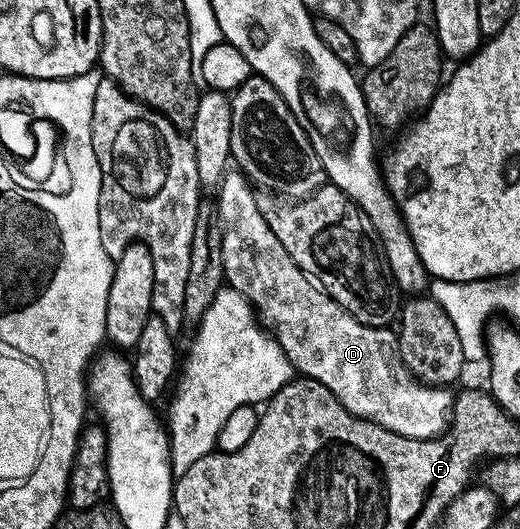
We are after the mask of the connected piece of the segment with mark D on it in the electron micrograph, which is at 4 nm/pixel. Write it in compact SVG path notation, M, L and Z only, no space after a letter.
M225 171L217 185L218 192L217 220L221 225L221 258L225 262L223 275L226 283L251 303L262 327L275 337L289 358L292 369L324 384L335 395L337 402L341 402L341 406L354 416L372 420L385 430L393 430L393 434L418 440L431 440L440 435L453 419L455 396L452 389L418 380L404 366L399 356L396 333L390 327L374 328L353 318L353 314L346 312L324 288L320 288L301 270L301 266L297 266L297 262L293 262L293 258L289 258L285 246L277 242L277 234L269 230L269 222L261 218L261 210L257 210L255 201L256 189L242 171Z

